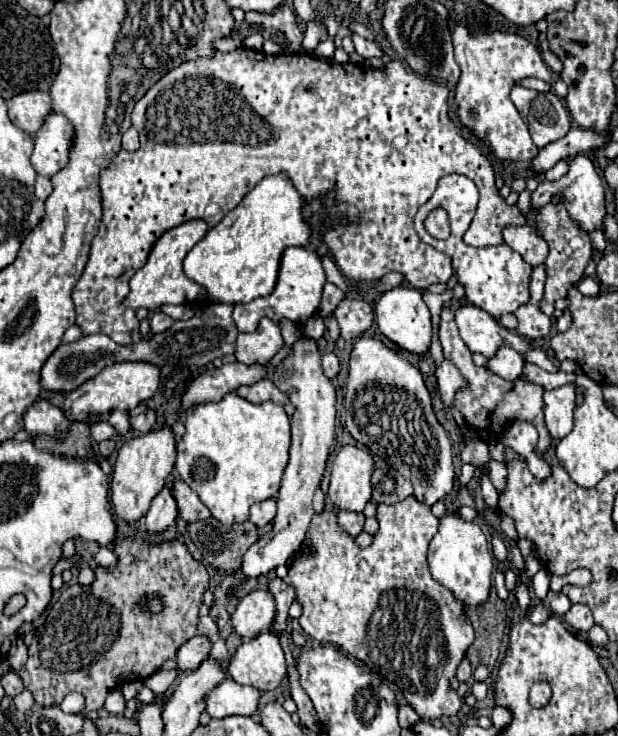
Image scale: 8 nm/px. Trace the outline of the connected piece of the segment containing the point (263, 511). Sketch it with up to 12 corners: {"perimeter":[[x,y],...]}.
{"perimeter":[[275,499],[253,503],[249,521],[261,529],[277,513]]}

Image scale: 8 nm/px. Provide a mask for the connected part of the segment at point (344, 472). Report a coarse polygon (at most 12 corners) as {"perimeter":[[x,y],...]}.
{"perimeter":[[343,445],[331,465],[335,507],[363,511],[371,499],[373,457]]}

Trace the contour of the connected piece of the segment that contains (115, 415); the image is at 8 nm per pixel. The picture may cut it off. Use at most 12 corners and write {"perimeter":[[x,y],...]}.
{"perimeter":[[114,410],[108,422],[122,436],[130,427],[130,416]]}

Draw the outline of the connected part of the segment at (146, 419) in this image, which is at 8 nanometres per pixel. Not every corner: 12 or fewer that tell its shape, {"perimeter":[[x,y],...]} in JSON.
{"perimeter":[[153,409],[131,419],[131,427],[149,433],[157,423]]}

